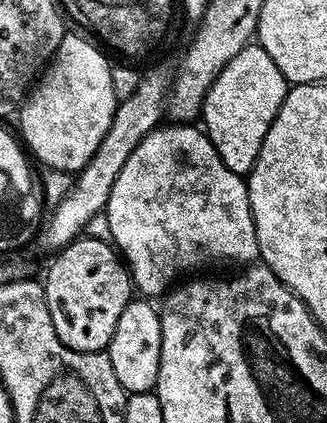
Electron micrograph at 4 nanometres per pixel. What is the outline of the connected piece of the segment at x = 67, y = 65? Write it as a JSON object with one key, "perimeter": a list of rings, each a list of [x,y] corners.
{"perimeter":[[[64,34],[58,49],[48,60],[42,74],[31,88],[30,94],[19,108],[19,138],[32,155],[34,153],[41,159],[41,164],[45,168],[79,173],[94,157],[98,145],[102,145],[102,137],[106,137],[106,129],[110,129],[110,121],[114,121],[118,100],[112,84],[113,64],[108,63],[107,57],[99,49],[101,50],[91,38],[83,39]]]}

